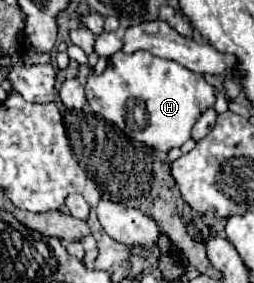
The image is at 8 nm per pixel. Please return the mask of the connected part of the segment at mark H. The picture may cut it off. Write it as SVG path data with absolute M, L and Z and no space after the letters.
M146 50L132 54L116 52L110 56L102 74L88 72L88 104L94 114L114 122L128 138L148 144L154 150L168 152L190 140L190 130L206 106L214 104L216 88L202 74L194 74L174 60L152 56Z

